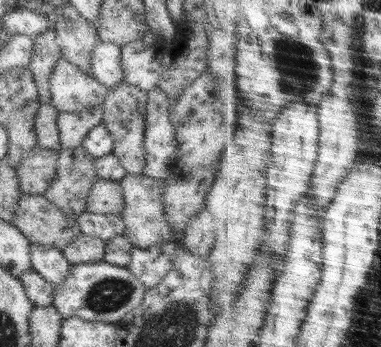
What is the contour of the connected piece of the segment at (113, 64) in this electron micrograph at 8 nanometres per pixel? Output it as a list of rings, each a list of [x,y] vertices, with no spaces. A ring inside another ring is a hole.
[[[100,40],[92,51],[91,75],[107,89],[113,89],[124,81],[120,57],[118,45]]]

